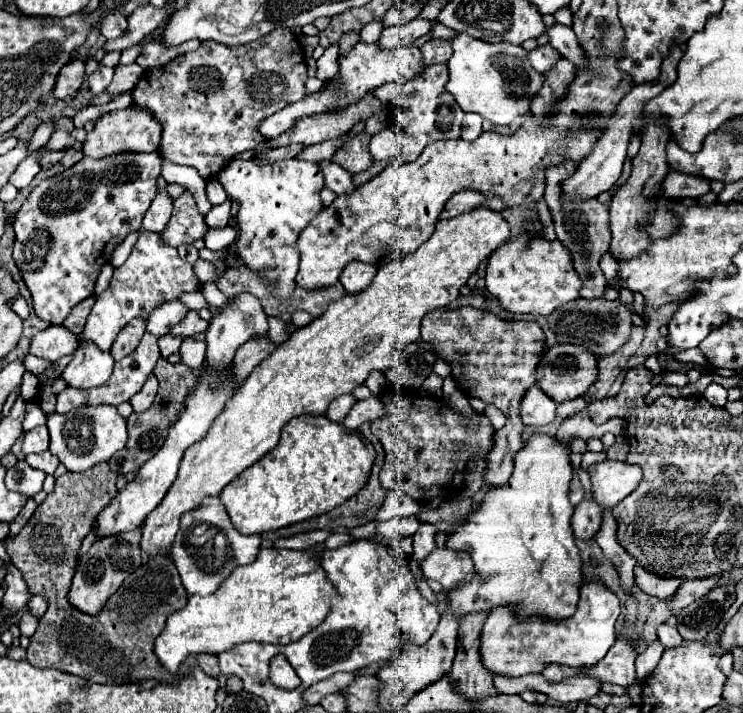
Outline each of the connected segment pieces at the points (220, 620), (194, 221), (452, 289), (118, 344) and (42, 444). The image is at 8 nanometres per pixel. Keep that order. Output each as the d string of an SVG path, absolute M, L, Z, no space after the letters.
M317 544L309 550L261 550L259 558L249 564L249 566L239 566L233 570L233 574L223 582L223 586L209 596L189 596L187 606L181 608L179 612L171 614L167 618L165 630L159 634L155 640L155 654L161 658L163 666L171 672L177 674L179 664L191 656L191 654L221 654L241 642L269 642L269 644L289 644L317 628L329 608L331 608L331 598L337 598L337 592L333 584L329 584L325 570L321 568L321 554L323 544Z
M187 190L181 198L173 202L173 214L167 228L159 234L169 246L179 244L193 244L195 240L205 238L207 224L205 218L199 214L193 194Z
M477 208L475 212L457 216L455 220L439 220L433 236L415 252L397 262L389 262L381 266L369 284L367 290L355 296L343 296L333 302L327 312L315 318L311 324L297 328L289 340L277 346L277 352L271 352L259 366L253 368L249 378L233 392L231 400L225 404L223 412L215 418L207 436L185 450L181 460L179 476L165 494L165 500L147 516L141 530L141 550L147 556L169 554L173 538L179 530L179 520L185 512L199 506L205 496L219 496L221 490L245 468L263 458L269 450L273 450L279 442L281 428L297 416L313 414L323 416L331 404L341 394L351 394L357 386L365 384L373 370L385 372L391 366L391 358L395 352L403 352L407 344L419 338L421 320L435 308L445 308L459 296L463 284L467 284L469 276L477 272L481 260L489 258L505 240L509 238L509 224L503 220L499 212L489 208Z
M143 318L131 320L131 324L127 324L127 326L119 332L117 340L115 340L113 346L111 346L111 356L113 356L113 360L121 360L121 358L125 358L127 354L131 354L131 352L137 348L139 340L143 338L143 334L145 334L145 320L143 320Z
M45 426L33 428L23 436L23 452L25 454L39 454L49 448L49 432Z

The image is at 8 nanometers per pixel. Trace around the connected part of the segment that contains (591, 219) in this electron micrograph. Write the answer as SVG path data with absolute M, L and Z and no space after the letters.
M569 160L563 164L557 164L555 168L547 168L547 188L545 188L545 202L553 214L553 222L555 222L555 232L559 242L571 252L573 258L573 266L575 272L579 274L579 278L583 280L583 288L579 292L579 296L583 298L601 298L605 288L607 288L607 280L603 276L603 270L599 266L599 260L603 254L609 252L609 244L611 244L611 230L609 230L609 212L607 206L601 204L599 200L585 200L585 202L563 202L563 194L561 194L561 180L569 178L571 172L575 172L575 164L571 164Z

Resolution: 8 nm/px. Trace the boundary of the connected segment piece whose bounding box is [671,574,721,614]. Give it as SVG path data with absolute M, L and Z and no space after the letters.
M721 574L719 576L709 576L709 578L699 578L699 580L685 580L681 584L681 588L677 590L677 594L671 598L673 614L677 614L679 610L683 610L687 604L695 602L697 598L705 596L711 588L717 586L719 580L721 580Z

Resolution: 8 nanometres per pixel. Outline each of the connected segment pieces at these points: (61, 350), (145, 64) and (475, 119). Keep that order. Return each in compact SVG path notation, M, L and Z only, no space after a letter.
M49 326L47 330L41 330L31 338L29 354L55 362L61 356L75 352L75 348L77 348L75 340L77 340L75 334L71 334L63 326Z
M151 40L147 42L147 46L143 48L141 56L135 60L141 68L157 68L157 66L163 66L165 62L171 62L173 58L185 54L185 52L191 52L191 50L197 50L201 46L199 40L189 40L185 42L183 46L177 46L177 48L165 48L161 46L157 40Z
M465 114L463 124L461 124L461 138L463 140L475 140L477 136L481 136L481 122L483 118L479 114Z

